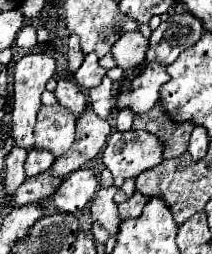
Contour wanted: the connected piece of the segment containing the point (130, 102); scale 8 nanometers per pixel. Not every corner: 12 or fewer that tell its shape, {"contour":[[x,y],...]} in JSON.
{"contour":[[148,62],[118,96],[118,108],[148,112],[168,80],[166,66]]}

